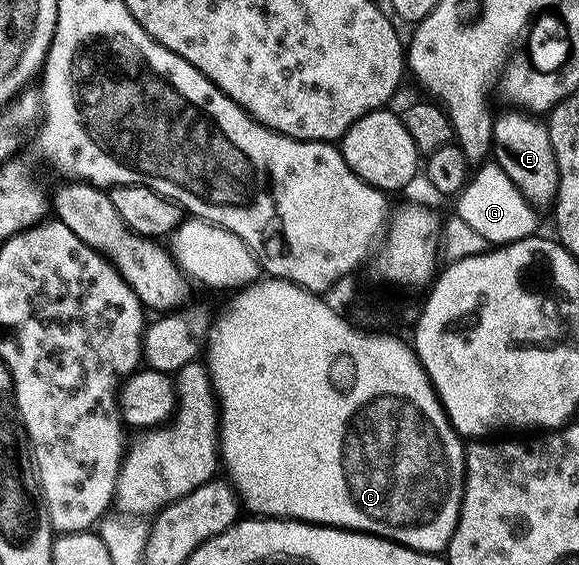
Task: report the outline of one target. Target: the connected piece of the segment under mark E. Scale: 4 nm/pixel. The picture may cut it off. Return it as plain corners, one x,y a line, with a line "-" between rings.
506,109
502,116
499,114
494,121
492,159
500,169
504,169
504,173
508,173
508,181
520,189
531,207
550,209
558,196
560,169
556,165
549,126
538,119
541,118
521,109

